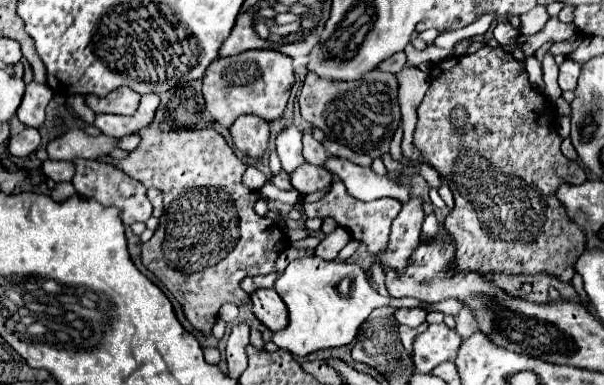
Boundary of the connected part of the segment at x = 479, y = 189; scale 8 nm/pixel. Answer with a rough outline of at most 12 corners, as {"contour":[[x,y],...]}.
{"contour":[[502,47],[430,67],[414,147],[458,269],[572,279],[584,183]]}

